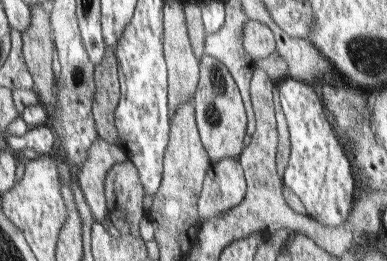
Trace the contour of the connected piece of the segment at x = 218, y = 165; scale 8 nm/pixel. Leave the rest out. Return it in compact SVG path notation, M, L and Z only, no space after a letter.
M224 158L214 162L208 168L204 178L203 188L198 200L198 215L200 223L208 218L216 220L220 214L236 207L243 199L246 193L247 183L243 172L243 167L238 158Z

